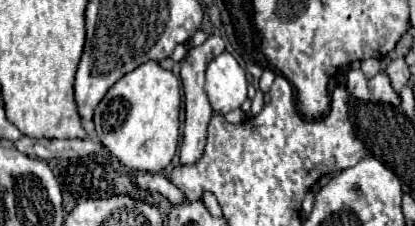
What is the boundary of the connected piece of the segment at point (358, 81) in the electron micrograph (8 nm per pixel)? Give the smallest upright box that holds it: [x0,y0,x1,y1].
[347,70,369,100]

